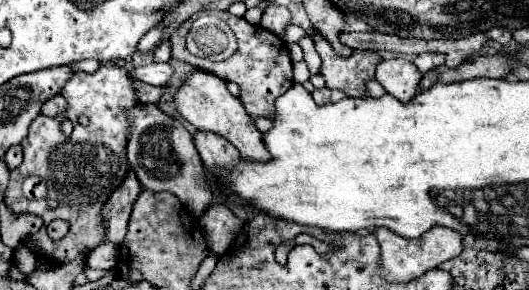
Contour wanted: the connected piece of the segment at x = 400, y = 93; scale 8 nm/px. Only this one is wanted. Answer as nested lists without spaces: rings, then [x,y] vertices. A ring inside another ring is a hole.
[[[384,59],[376,69],[376,81],[398,101],[408,103],[420,85],[422,73],[406,59]]]

